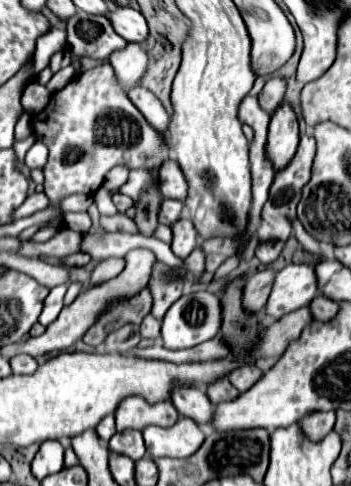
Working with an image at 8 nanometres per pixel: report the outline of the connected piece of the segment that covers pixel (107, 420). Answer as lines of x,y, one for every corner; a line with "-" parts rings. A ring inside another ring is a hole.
112,414
104,416
104,418
100,420
100,424
96,426
96,432
98,432
100,440
106,444
106,442
116,434
116,428
114,428
114,416
112,416

